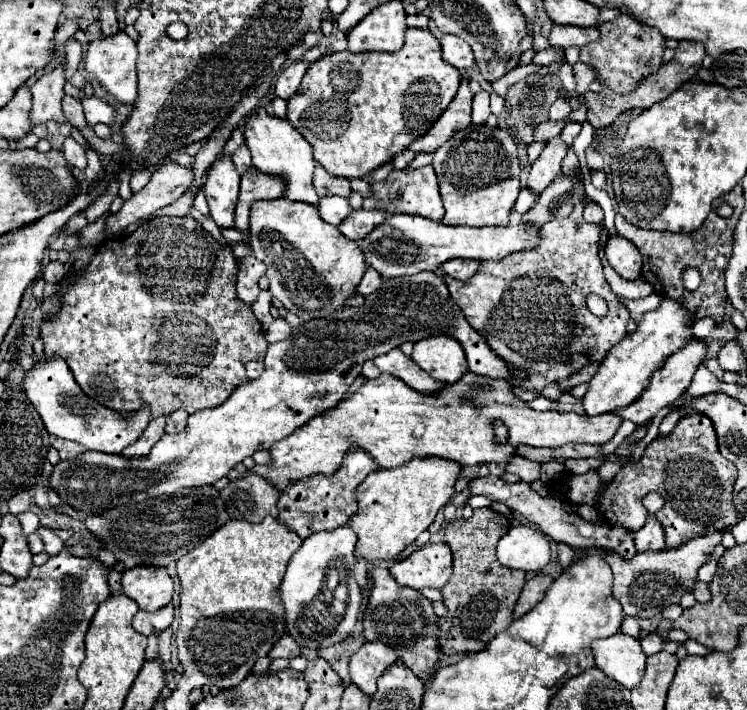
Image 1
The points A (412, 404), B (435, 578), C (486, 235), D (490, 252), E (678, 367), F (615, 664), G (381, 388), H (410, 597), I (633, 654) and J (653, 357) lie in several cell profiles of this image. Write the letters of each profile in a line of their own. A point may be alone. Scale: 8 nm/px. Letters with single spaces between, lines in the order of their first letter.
A G
B
C D
E
F I
H
J

